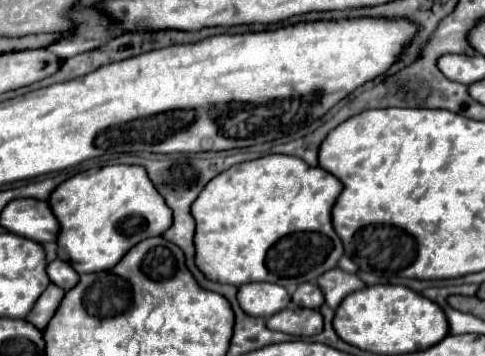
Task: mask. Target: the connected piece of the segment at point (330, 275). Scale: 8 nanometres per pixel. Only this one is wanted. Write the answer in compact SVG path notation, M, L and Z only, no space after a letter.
M334 267L332 271L320 275L320 279L318 279L318 287L322 289L322 293L326 297L326 305L332 307L332 309L336 309L346 295L362 289L364 285L366 283L358 275L346 273L338 267Z

